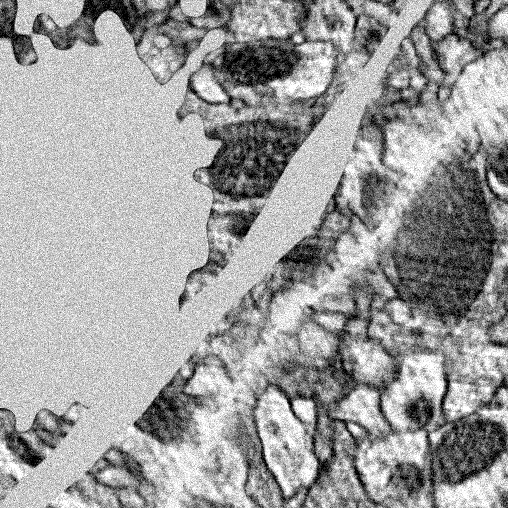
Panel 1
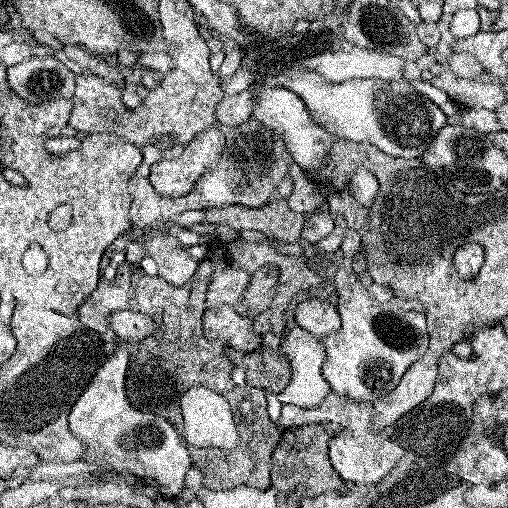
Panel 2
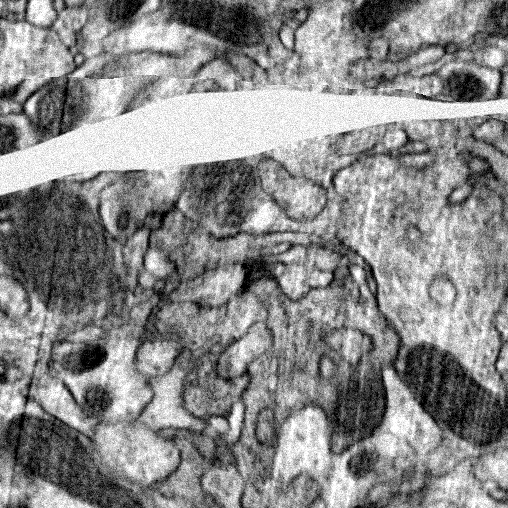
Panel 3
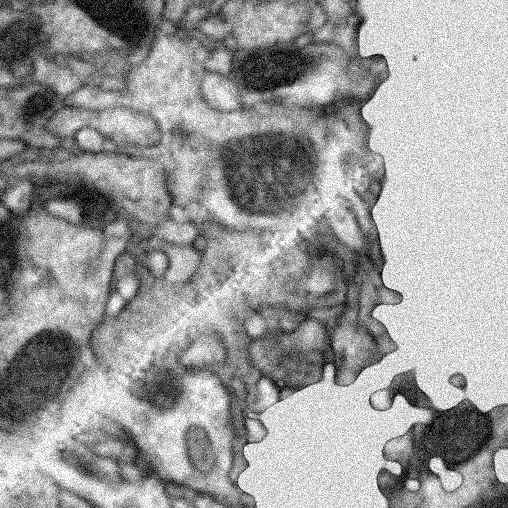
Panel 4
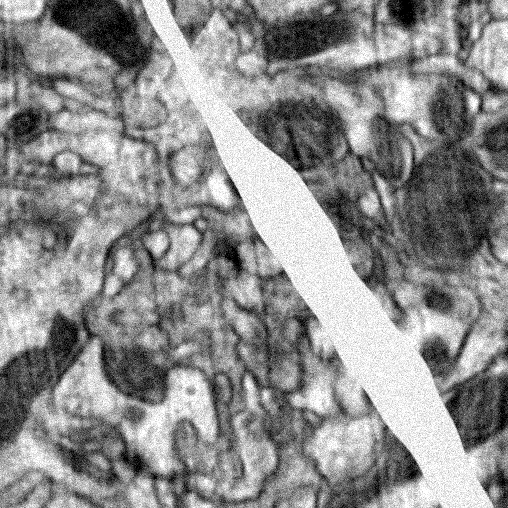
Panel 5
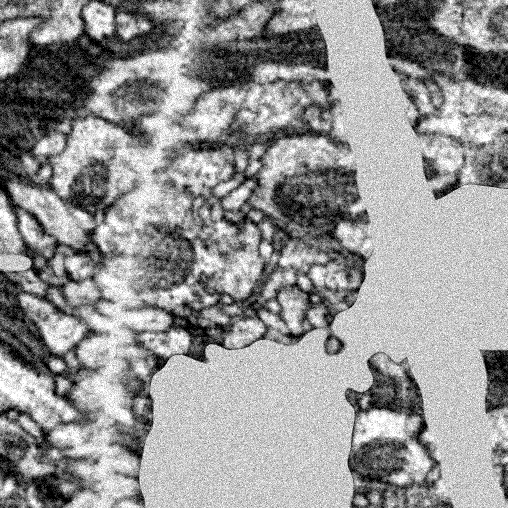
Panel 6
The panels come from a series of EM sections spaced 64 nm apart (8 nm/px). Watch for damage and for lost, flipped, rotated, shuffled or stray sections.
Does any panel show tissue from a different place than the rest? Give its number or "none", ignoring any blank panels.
6

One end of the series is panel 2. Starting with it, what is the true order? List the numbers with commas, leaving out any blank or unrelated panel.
2, 3, 5, 4, 1

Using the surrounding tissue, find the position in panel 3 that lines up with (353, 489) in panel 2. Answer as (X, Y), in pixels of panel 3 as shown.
(155, 488)

